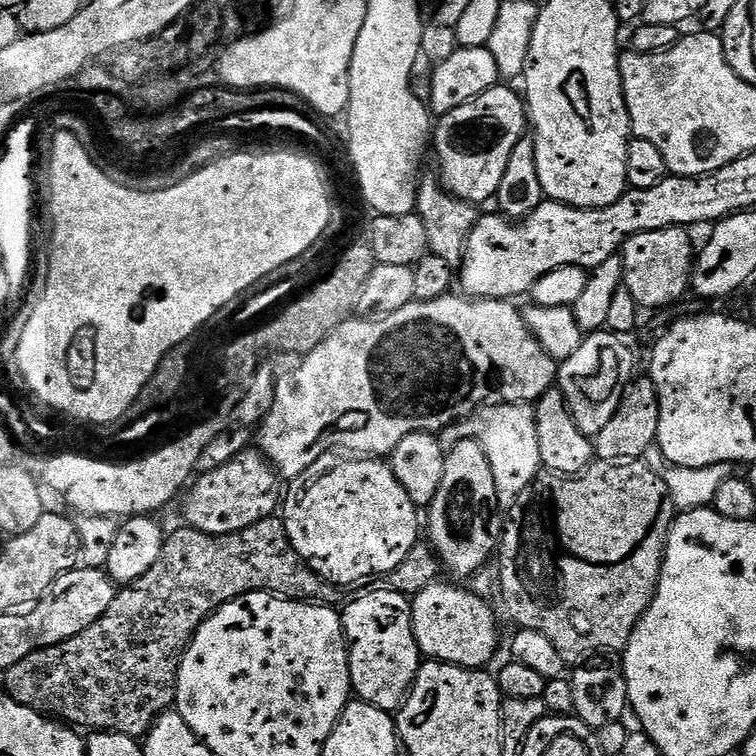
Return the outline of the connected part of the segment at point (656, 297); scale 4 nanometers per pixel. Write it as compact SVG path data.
M663 228L650 230L642 234L634 234L629 238L622 249L624 261L623 288L634 294L634 302L641 309L664 308L675 300L683 301L684 295L689 295L694 267L694 248L688 237L689 229Z

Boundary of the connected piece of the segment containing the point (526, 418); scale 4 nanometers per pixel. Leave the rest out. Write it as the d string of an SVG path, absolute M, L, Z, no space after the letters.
M528 402L518 404L499 403L483 407L475 418L457 421L454 426L455 441L477 440L483 446L494 473L495 488L501 511L512 509L514 502L539 476L542 470L538 445L535 407Z

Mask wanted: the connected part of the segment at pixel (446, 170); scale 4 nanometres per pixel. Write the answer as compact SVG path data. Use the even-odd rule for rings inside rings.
M497 86L486 90L478 98L450 110L450 114L439 117L434 124L434 152L440 163L440 176L445 188L460 200L470 204L483 205L483 200L491 201L495 197L498 186L502 182L502 174L506 174L506 162L510 162L510 154L520 140L525 139L524 127L529 127L530 121L526 111L525 101L521 93L512 86Z

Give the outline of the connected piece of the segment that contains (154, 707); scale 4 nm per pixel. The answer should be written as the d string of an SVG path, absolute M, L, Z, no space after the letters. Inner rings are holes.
M267 516L266 519L254 526L246 526L246 530L238 530L234 534L218 534L217 536L202 534L198 530L187 526L179 527L165 535L162 554L158 558L158 562L154 562L154 566L150 566L150 570L146 570L146 574L142 574L142 578L138 578L133 584L121 587L116 593L114 602L110 602L110 610L106 610L106 614L102 614L102 618L98 618L98 622L94 622L94 626L86 626L86 630L82 630L82 634L74 634L74 638L70 638L66 642L55 644L49 648L40 648L34 654L26 654L26 658L22 658L22 662L10 666L3 673L3 691L7 692L10 698L14 698L14 702L18 702L22 706L26 706L30 710L34 710L49 718L55 718L65 725L75 726L80 730L88 728L87 730L92 732L117 732L123 736L144 738L147 737L149 730L152 728L152 723L162 713L169 711L176 703L176 683L178 682L180 660L184 657L184 652L192 640L192 635L200 629L202 622L208 619L212 613L217 612L223 604L228 604L240 596L245 596L248 592L270 592L286 600L302 600L329 606L340 606L345 603L346 596L340 593L343 592L341 585L330 584L328 581L323 580L301 558L298 550L294 550L290 538L286 534L286 526L283 519L276 516Z

